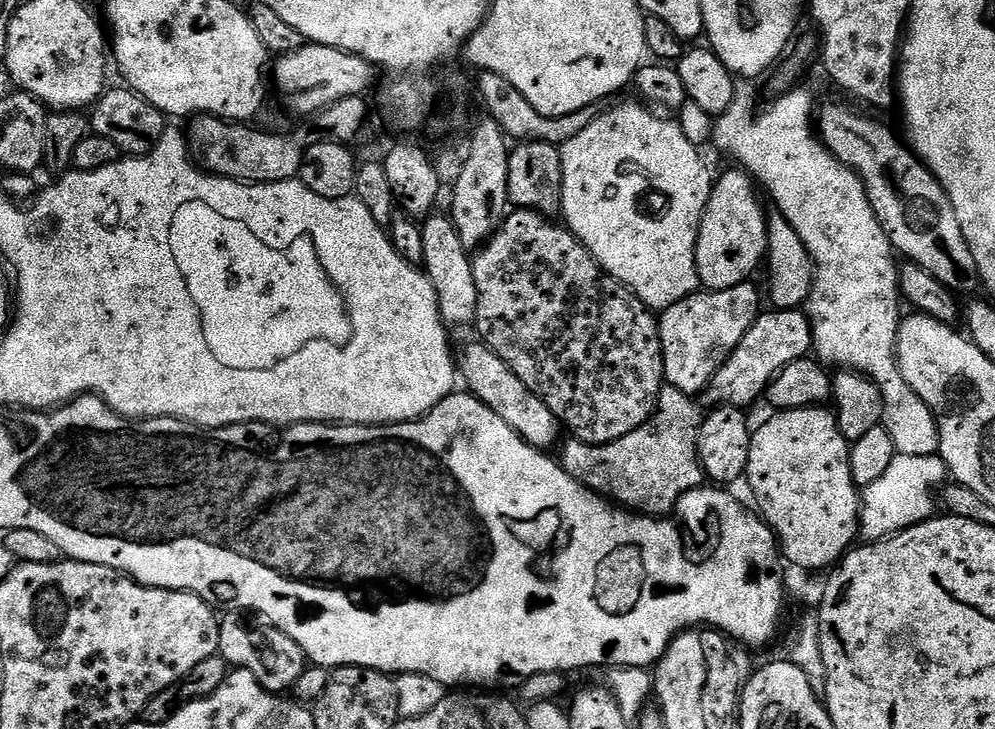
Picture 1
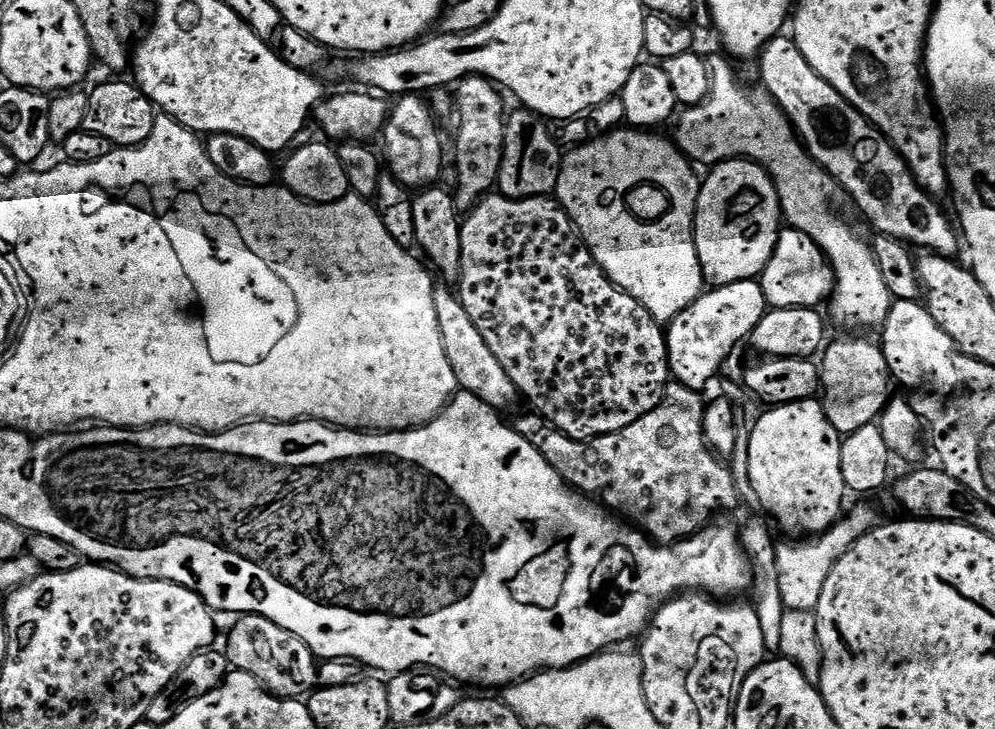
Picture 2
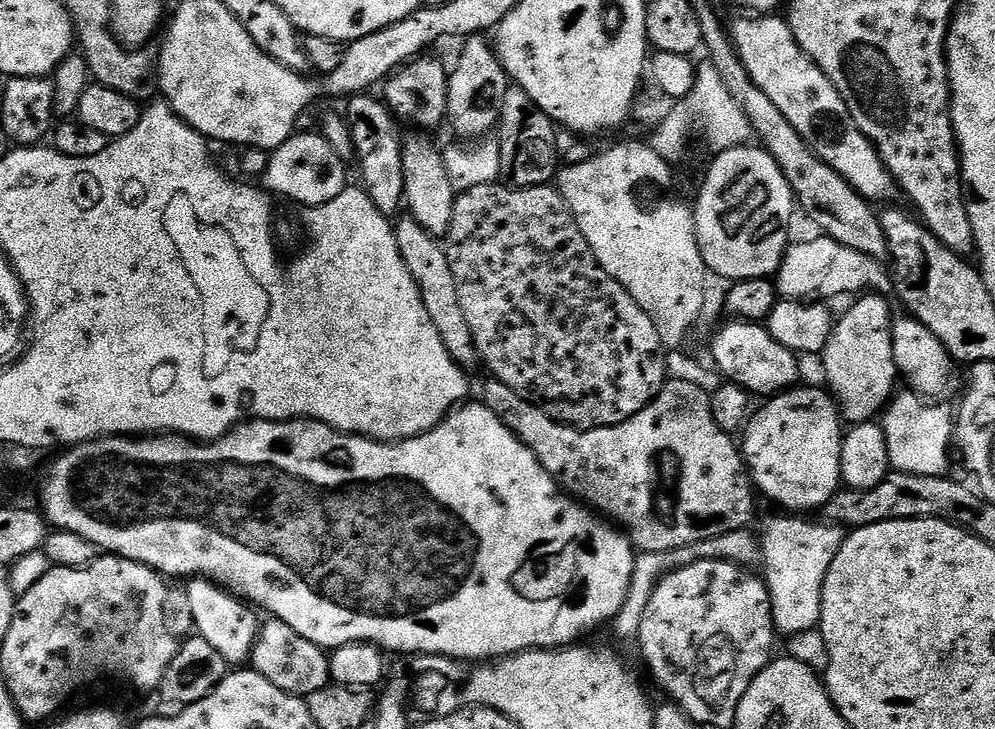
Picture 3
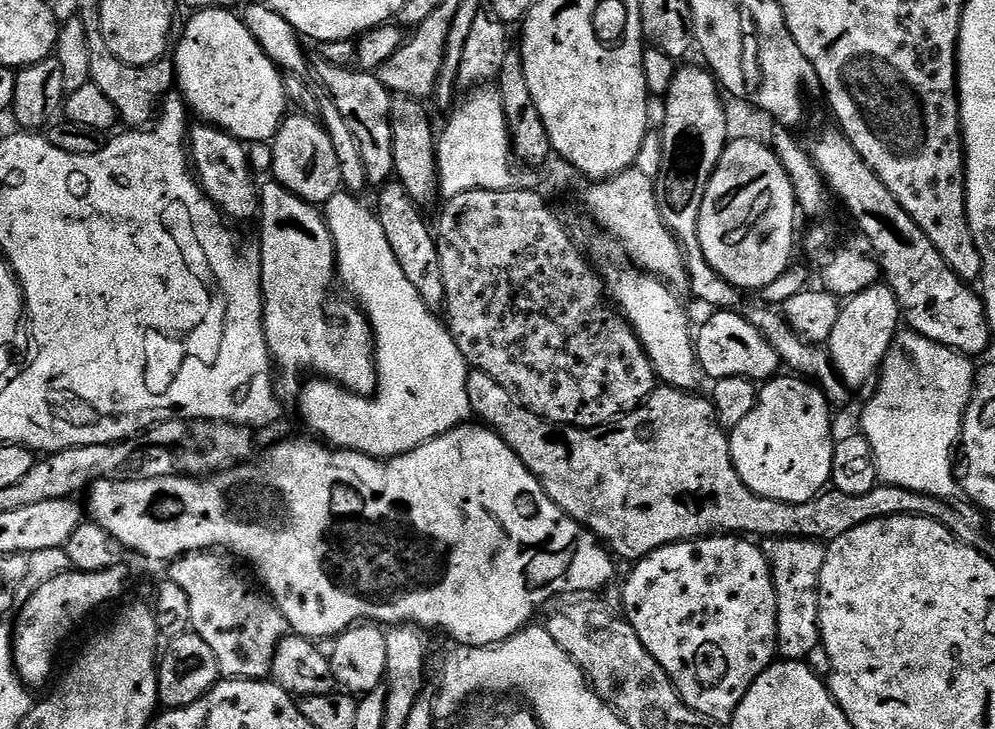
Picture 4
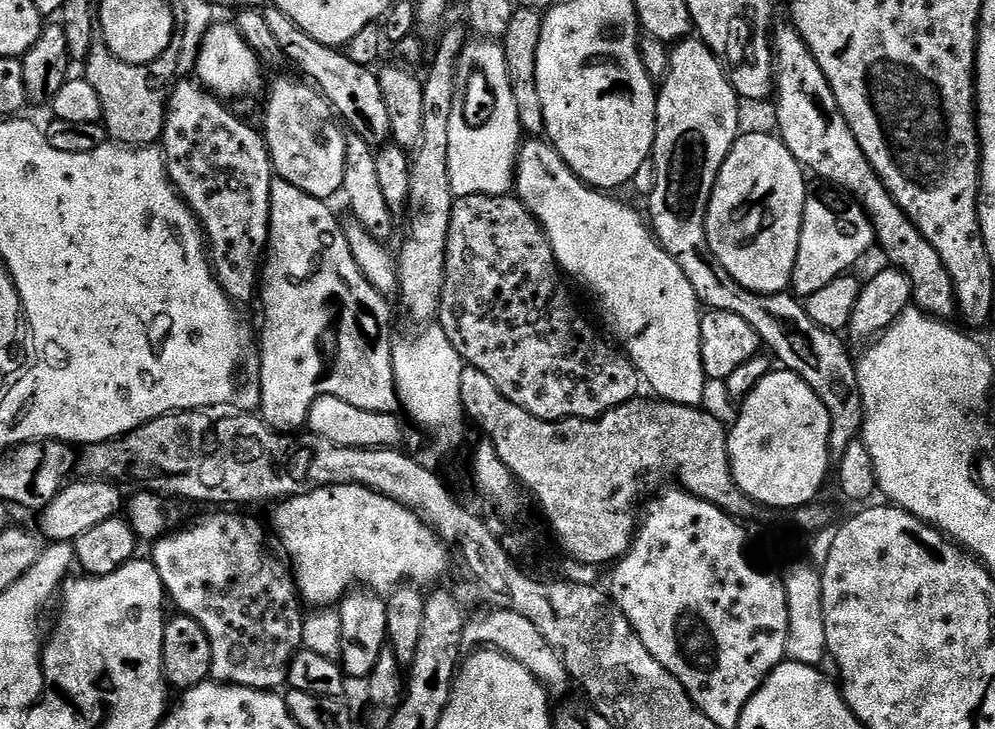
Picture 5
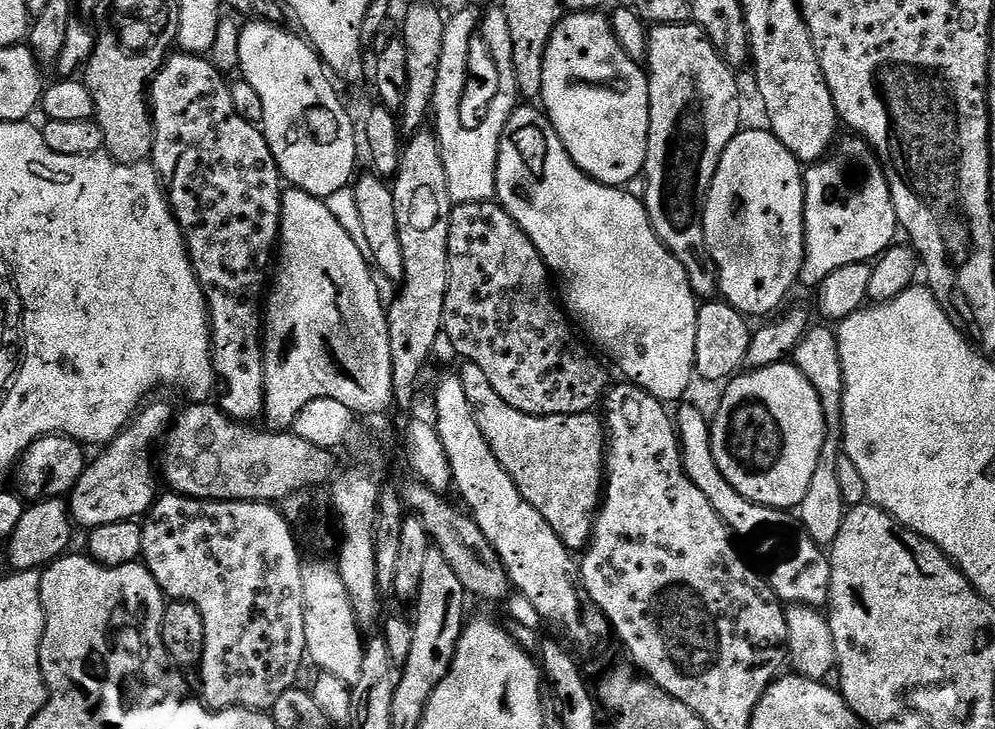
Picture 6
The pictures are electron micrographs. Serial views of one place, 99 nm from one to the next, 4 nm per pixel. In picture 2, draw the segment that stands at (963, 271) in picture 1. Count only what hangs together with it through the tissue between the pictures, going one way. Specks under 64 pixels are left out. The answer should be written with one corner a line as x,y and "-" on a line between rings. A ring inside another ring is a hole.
784,34
777,36
764,47
758,63
764,79
763,91
772,95
777,106
788,115
808,155
835,178
843,191
844,188
848,191
857,210
877,228
879,235
893,236
917,249
929,248
929,253
945,258
955,257
959,248
961,251
961,237
953,221
951,224
940,209
936,201
939,199
916,181
898,149
812,69
795,40

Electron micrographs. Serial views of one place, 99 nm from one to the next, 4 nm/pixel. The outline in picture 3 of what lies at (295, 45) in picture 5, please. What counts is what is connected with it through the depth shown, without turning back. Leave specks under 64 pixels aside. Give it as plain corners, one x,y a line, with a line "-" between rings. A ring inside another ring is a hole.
353,95
347,101
349,104
346,119
353,138
355,155
358,161
360,160
360,176
364,179
363,187
382,215
389,218
399,217
405,207
404,187
406,186
406,174
402,170
404,146
402,131
400,132
401,125
383,99
376,97
375,100
372,96
355,96

